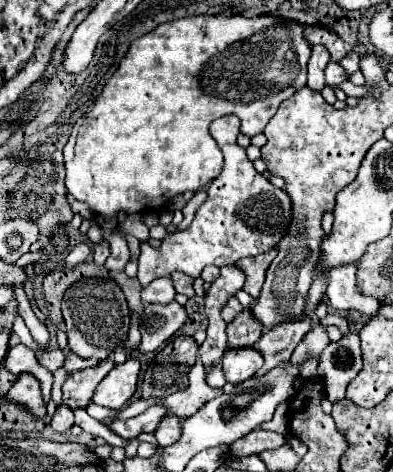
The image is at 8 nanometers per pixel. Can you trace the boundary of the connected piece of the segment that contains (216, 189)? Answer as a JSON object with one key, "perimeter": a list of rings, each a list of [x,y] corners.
{"perimeter":[[[234,115],[220,117],[220,119],[212,121],[210,135],[216,139],[216,143],[220,145],[220,149],[224,153],[222,173],[210,183],[208,199],[196,211],[194,221],[190,223],[188,229],[166,235],[162,239],[162,247],[158,247],[158,249],[150,247],[150,243],[142,243],[140,257],[138,257],[138,281],[142,283],[142,287],[146,287],[152,279],[168,277],[172,271],[182,271],[182,273],[196,279],[196,277],[200,277],[200,271],[206,265],[216,265],[216,267],[234,265],[236,261],[240,261],[240,259],[244,259],[248,255],[260,255],[264,251],[270,251],[284,237],[284,231],[288,229],[288,223],[290,223],[290,199],[282,189],[274,187],[268,179],[264,179],[264,175],[260,175],[254,169],[252,161],[246,157],[246,151],[236,143],[236,137],[240,133],[238,127],[240,127],[240,121]]]}

